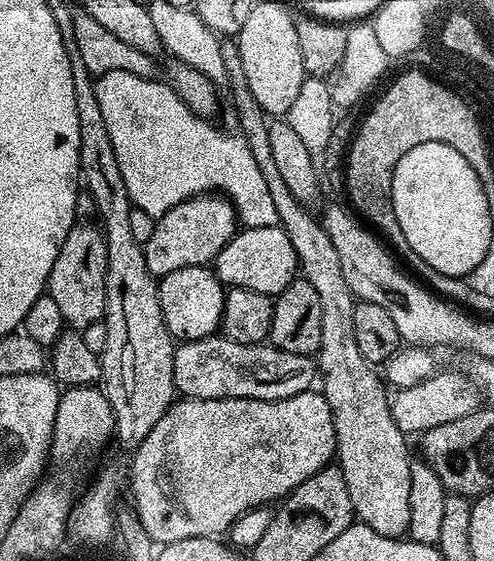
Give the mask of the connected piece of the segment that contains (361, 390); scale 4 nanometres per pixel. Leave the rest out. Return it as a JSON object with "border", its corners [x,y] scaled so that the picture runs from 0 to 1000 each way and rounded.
{"border":[[[451,75],[445,77],[445,86],[447,103],[455,103],[464,159],[468,157],[470,168],[476,169],[476,200],[484,205],[482,234],[500,251],[504,267],[512,269],[520,296],[528,296],[536,332],[543,333],[553,367],[559,369],[563,399],[585,417],[585,428],[601,449],[607,487],[642,519],[648,533],[652,588],[650,617],[642,629],[642,663],[650,677],[654,670],[650,697],[666,717],[678,750],[682,831],[694,840],[715,909],[721,922],[755,945],[763,945],[763,952],[822,957],[832,938],[828,873],[836,813],[824,807],[826,779],[791,743],[787,692],[777,672],[767,667],[763,670],[755,651],[735,636],[731,624],[723,624],[723,599],[715,585],[715,560],[723,538],[698,503],[682,446],[658,417],[652,398],[623,381],[628,376],[619,365],[593,353],[585,332],[579,332],[563,308],[545,255],[545,214],[496,146],[496,125],[488,118],[482,77]]]}

